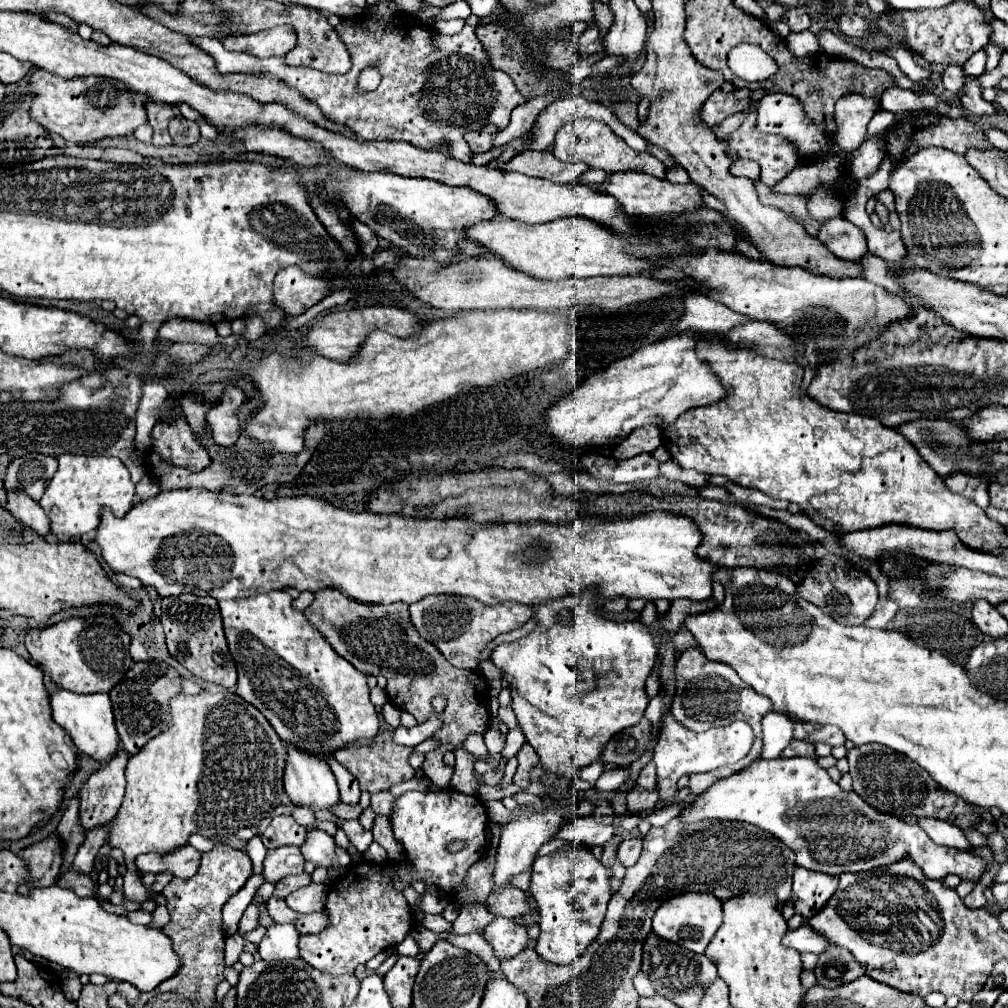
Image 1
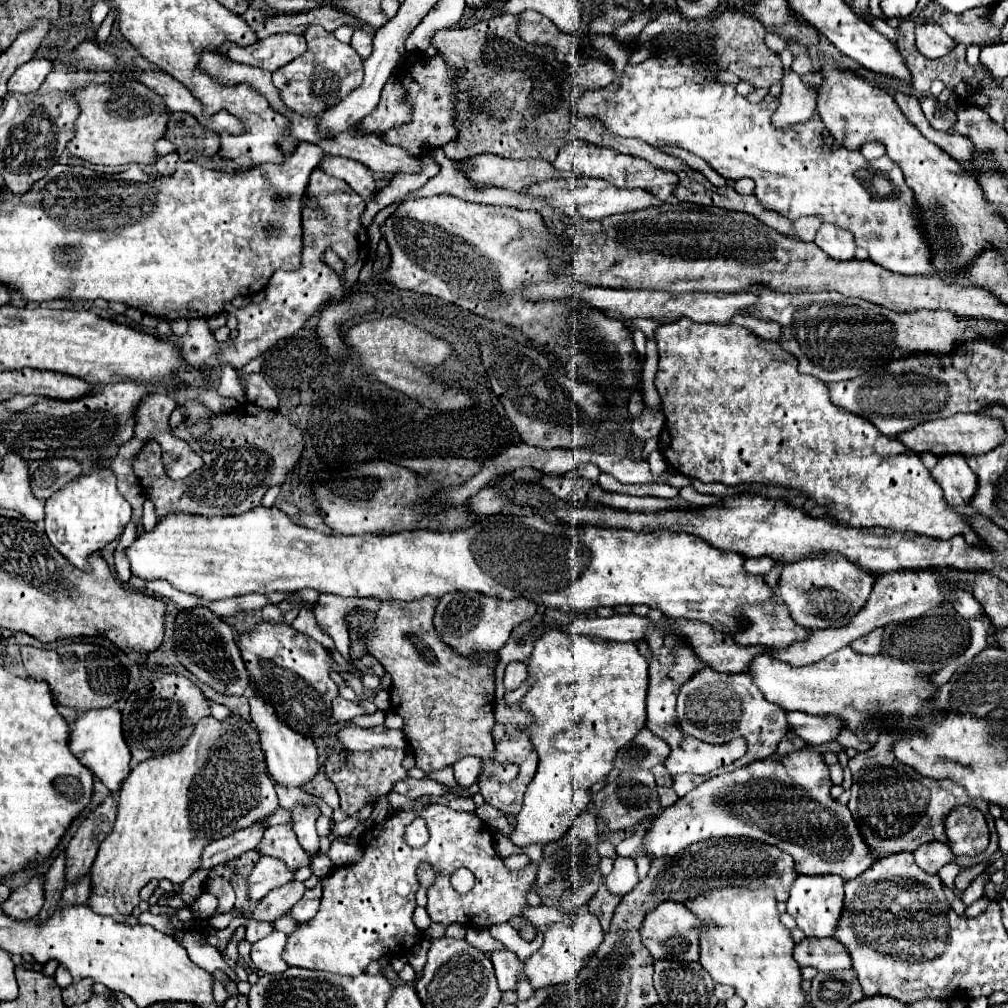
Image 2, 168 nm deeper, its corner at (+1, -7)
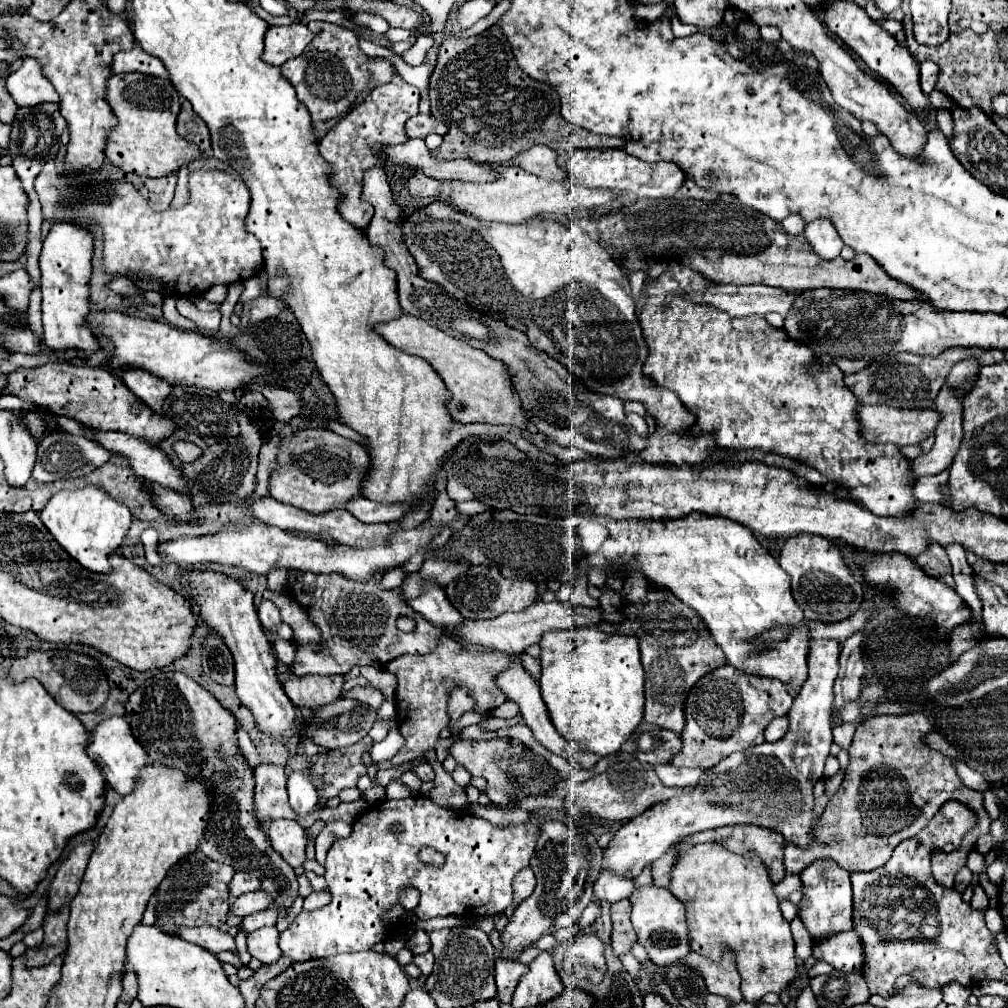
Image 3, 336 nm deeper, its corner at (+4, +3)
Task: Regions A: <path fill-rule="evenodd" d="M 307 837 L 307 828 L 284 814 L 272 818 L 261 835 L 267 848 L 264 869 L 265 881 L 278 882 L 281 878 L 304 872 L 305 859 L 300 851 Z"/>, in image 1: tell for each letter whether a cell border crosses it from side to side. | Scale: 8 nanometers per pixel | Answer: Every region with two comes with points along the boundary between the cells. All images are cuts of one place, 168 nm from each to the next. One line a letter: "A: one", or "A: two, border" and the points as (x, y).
A: two, border (299, 847), (293, 844), (286, 844), (268, 850)

